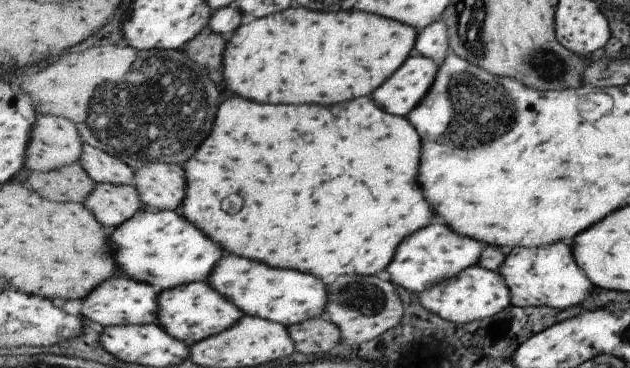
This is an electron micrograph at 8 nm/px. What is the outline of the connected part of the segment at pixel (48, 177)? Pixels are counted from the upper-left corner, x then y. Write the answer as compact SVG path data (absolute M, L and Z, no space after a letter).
M81 162L49 172L33 172L29 178L33 190L57 202L84 203L96 184Z

